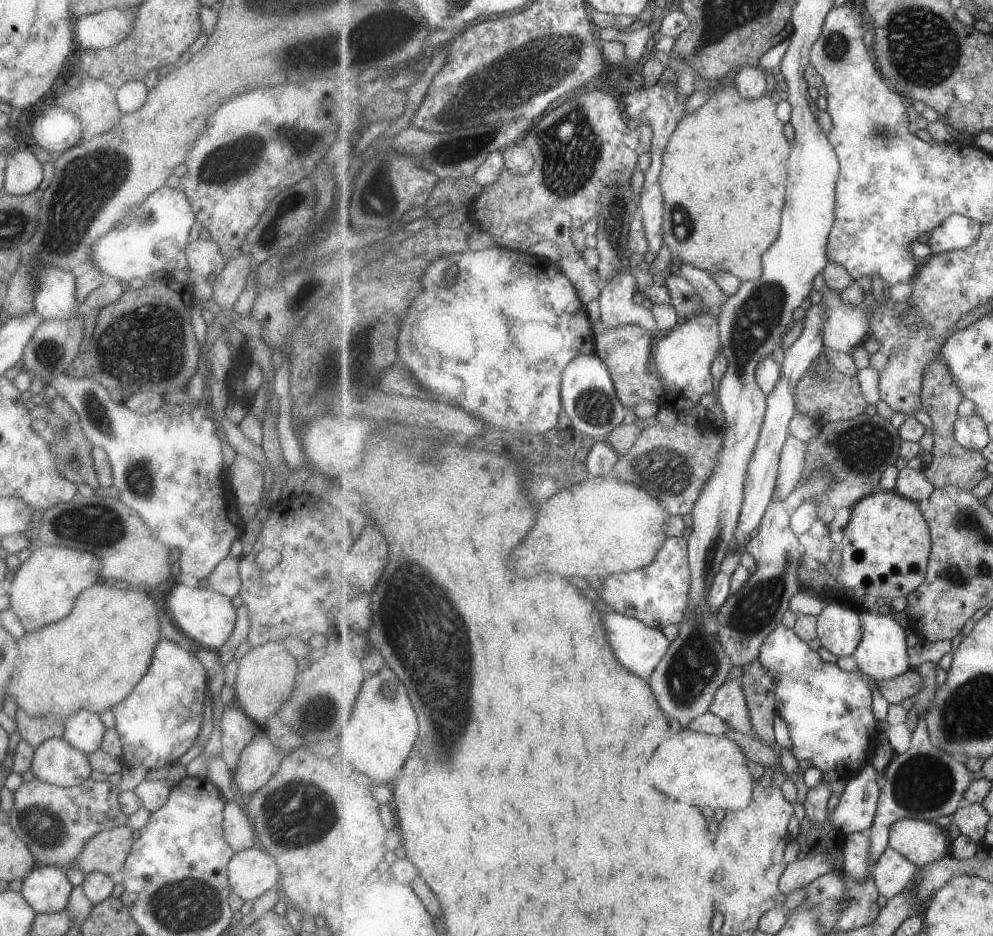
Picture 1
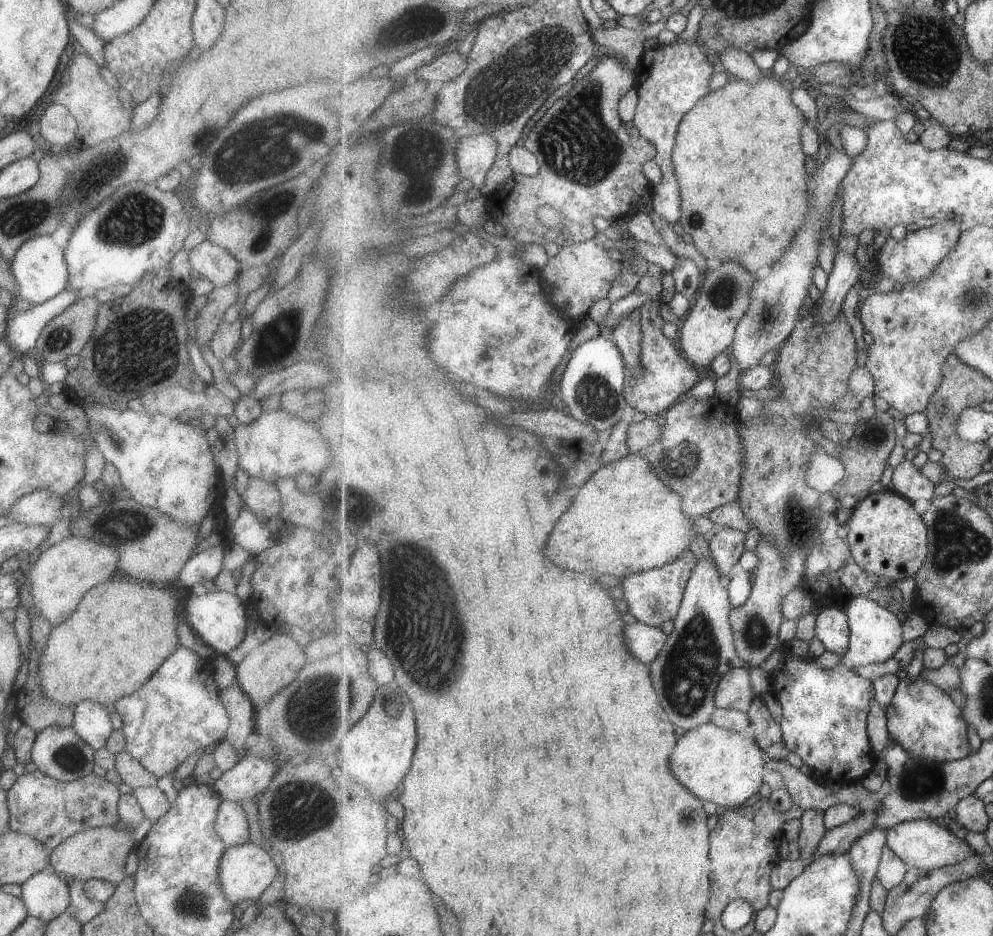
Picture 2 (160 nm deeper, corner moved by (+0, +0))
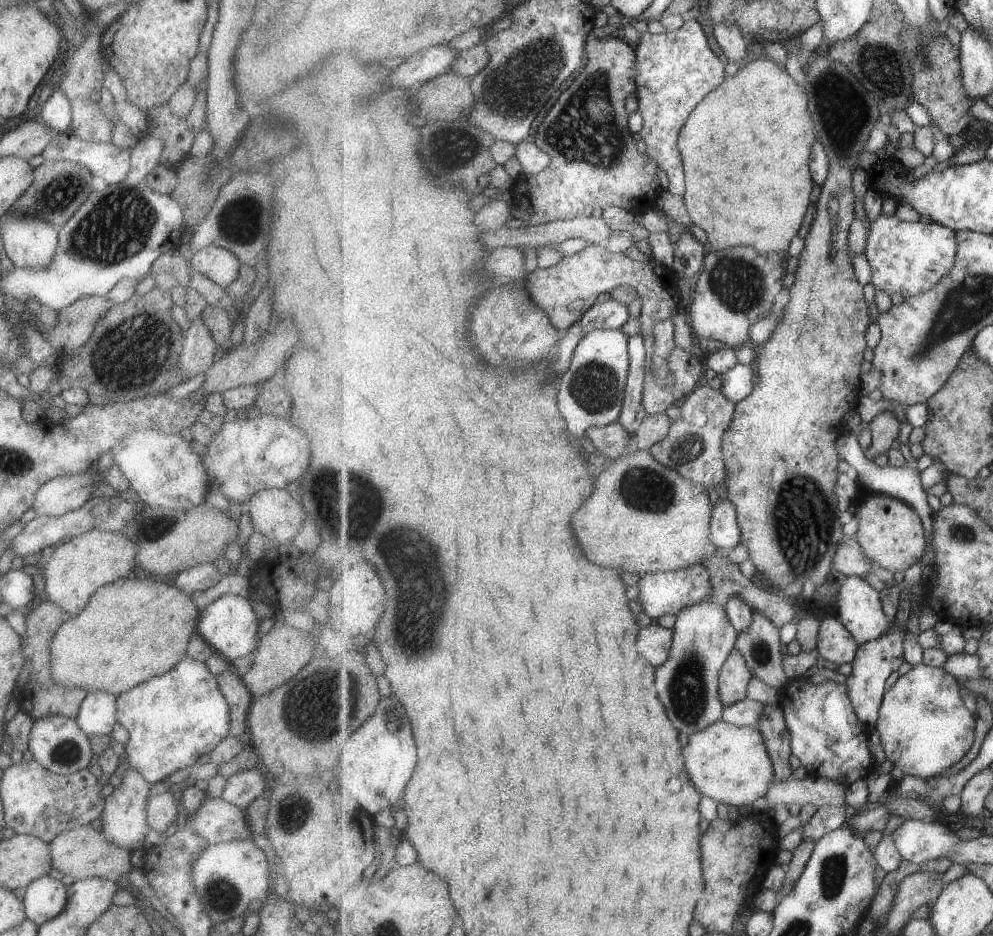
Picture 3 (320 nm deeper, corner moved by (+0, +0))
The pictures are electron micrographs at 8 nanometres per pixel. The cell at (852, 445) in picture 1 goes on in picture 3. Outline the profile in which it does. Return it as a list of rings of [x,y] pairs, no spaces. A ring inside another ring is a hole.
[[[887,410],[876,414],[869,426],[872,429],[872,445],[866,455],[872,461],[872,458],[875,458],[878,454],[884,453],[887,455],[892,449],[893,442],[899,436],[901,422],[893,412]]]

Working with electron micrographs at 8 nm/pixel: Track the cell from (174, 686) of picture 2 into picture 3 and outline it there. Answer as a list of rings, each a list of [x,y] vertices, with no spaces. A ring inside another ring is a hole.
[[[187,654],[161,676],[151,677],[147,682],[139,683],[115,697],[116,721],[128,732],[124,754],[130,768],[137,770],[150,785],[154,782],[167,781],[168,776],[176,770],[191,766],[201,754],[209,754],[229,735],[228,704],[219,690],[216,676],[203,662],[192,659]]]

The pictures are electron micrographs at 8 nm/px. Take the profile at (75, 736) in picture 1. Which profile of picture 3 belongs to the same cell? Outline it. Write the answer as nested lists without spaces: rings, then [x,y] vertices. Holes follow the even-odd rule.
[[[105,691],[86,693],[75,718],[85,735],[108,735],[116,721],[116,697]]]

